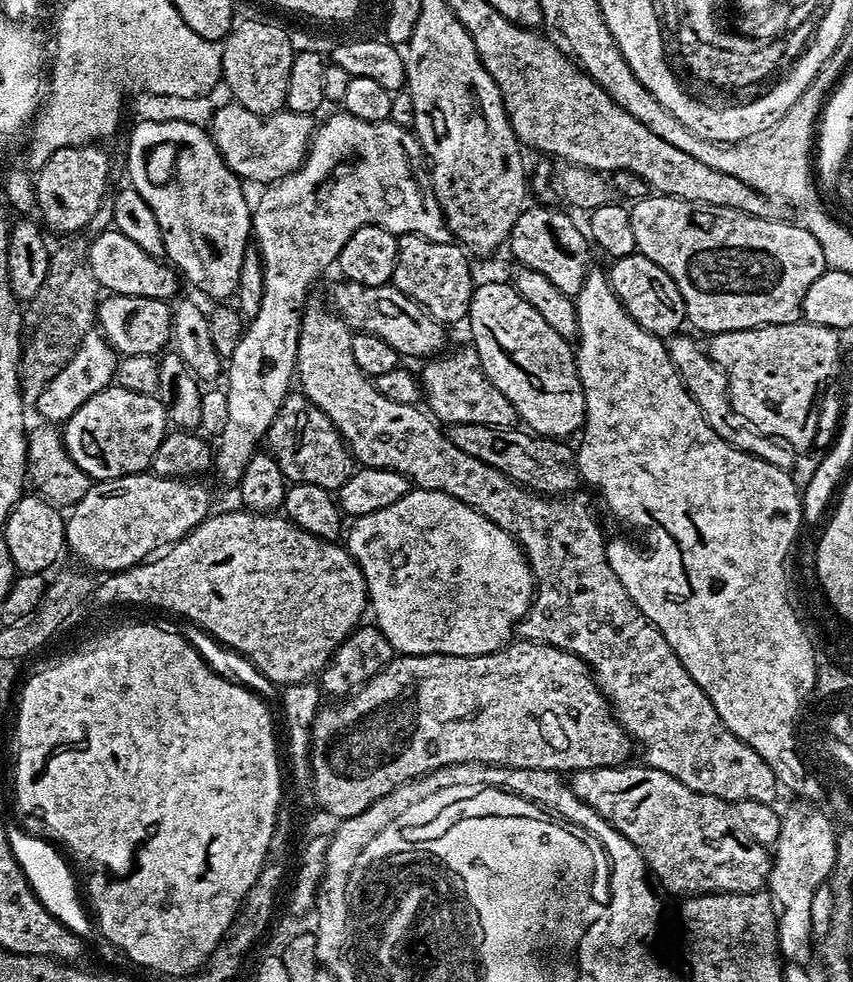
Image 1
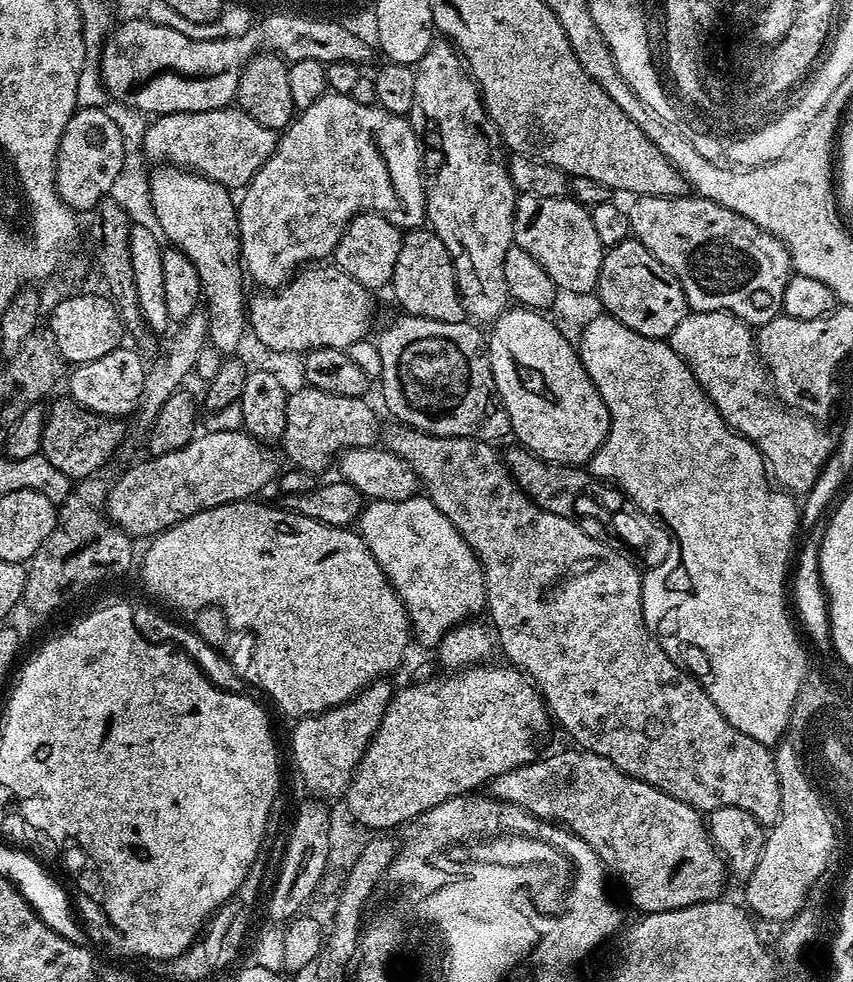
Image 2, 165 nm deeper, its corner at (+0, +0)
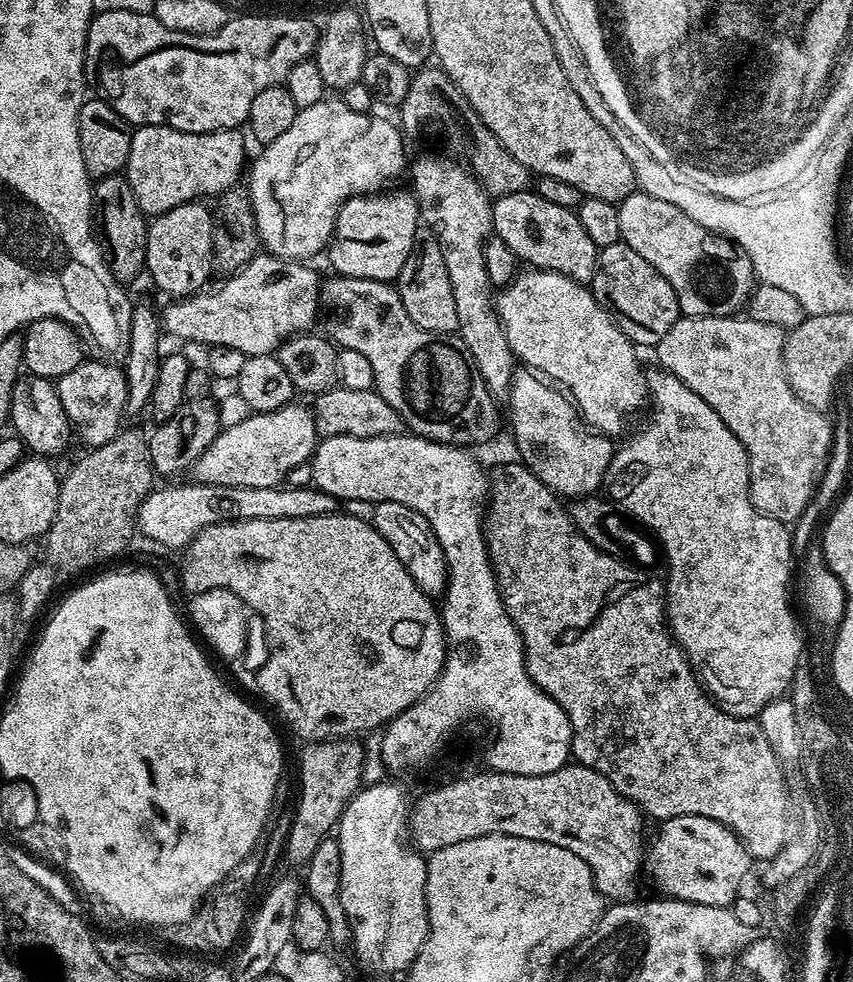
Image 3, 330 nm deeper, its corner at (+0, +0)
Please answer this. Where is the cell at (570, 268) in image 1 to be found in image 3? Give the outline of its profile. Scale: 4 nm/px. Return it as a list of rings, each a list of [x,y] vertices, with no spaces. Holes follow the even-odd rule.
[[[536,190],[495,197],[492,205],[492,231],[495,236],[502,238],[502,242],[506,242],[506,246],[510,246],[510,250],[514,250],[517,261],[529,260],[532,263],[529,265],[533,269],[557,272],[566,278],[581,282],[591,281],[592,275],[596,272],[598,249],[590,234],[582,230],[579,215],[571,208],[563,208],[548,202]]]

